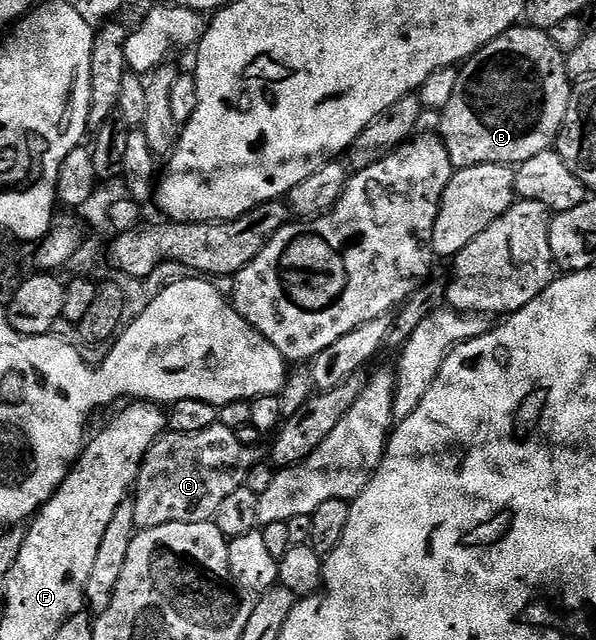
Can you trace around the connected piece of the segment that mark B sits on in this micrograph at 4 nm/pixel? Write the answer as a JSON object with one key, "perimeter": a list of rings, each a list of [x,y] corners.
{"perimeter":[[[520,23],[513,29],[505,30],[500,37],[493,39],[485,47],[481,47],[472,57],[462,62],[459,69],[457,87],[453,87],[453,96],[449,103],[442,109],[442,117],[438,127],[438,136],[443,138],[445,147],[449,151],[449,159],[456,170],[477,167],[478,164],[503,164],[517,167],[522,161],[533,159],[533,155],[541,155],[541,151],[552,148],[559,140],[559,133],[563,129],[563,120],[571,102],[573,78],[567,73],[567,59],[561,50],[553,43],[550,32],[533,29],[526,23]]]}

